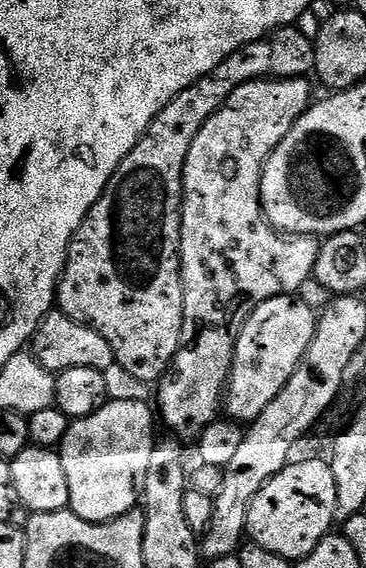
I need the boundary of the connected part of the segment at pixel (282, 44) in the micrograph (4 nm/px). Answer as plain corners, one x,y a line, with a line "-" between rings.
294,25
284,26
268,34
260,42
242,46
236,54
229,56
217,68
213,68
213,72
209,72
199,82
194,82
188,90
178,94
143,133
138,152
127,157
128,165
139,160
143,166
124,180
119,195
115,198
115,235
111,238
111,251
99,250
95,255
76,253
69,262
69,278
71,274
71,286
75,289
74,317
85,325
92,326
97,332
101,332
101,336
112,342
116,363
123,366
125,372
131,373
141,381
158,383
172,369
175,358
184,345
183,313
186,310
188,313
189,299
183,285
181,261
183,169
197,132
201,132
203,125
222,106
231,101
231,93
238,86
268,78
302,78
310,75
314,68
314,41
303,36

